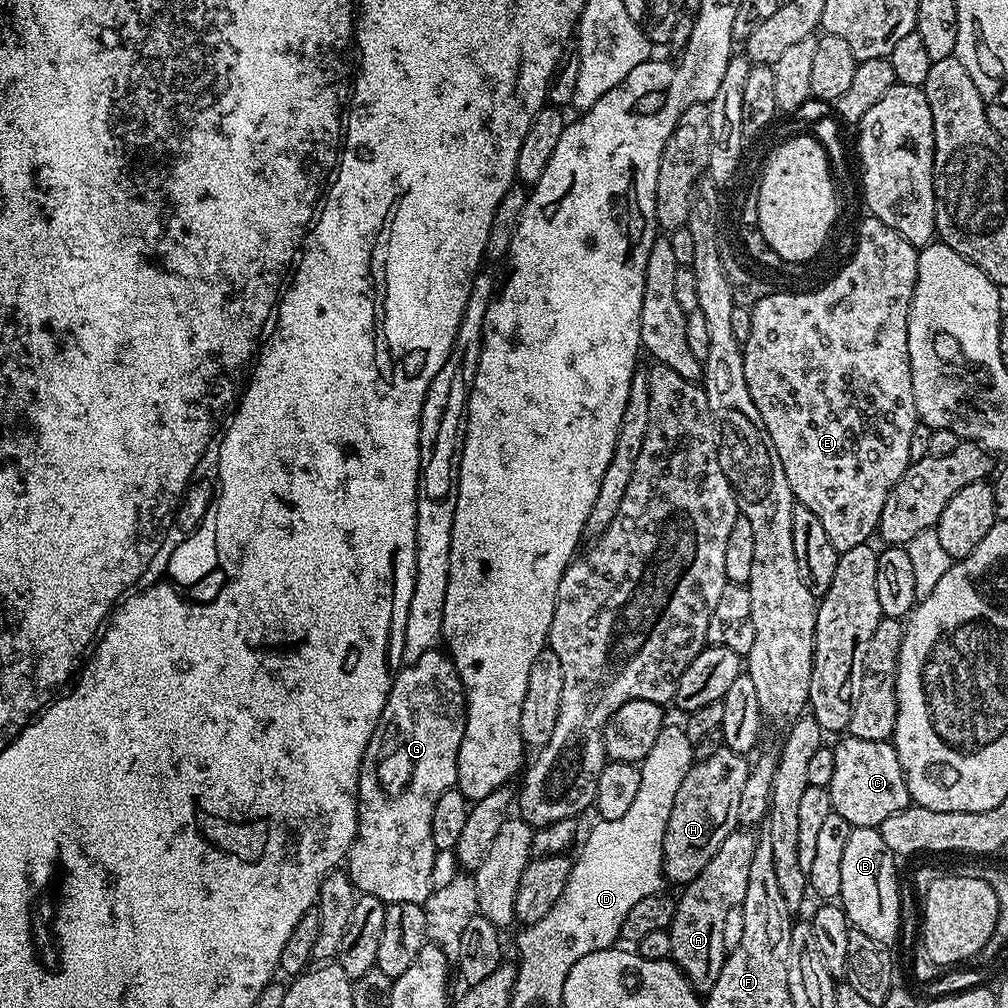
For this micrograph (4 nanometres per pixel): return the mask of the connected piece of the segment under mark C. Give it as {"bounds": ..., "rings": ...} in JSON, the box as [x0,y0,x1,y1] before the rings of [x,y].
{"bounds":[828,734,910,829],"rings":[[[848,734],[834,748],[834,778],[828,783],[832,811],[842,814],[853,828],[879,829],[882,822],[903,812],[910,804],[908,779],[891,743],[863,740]]]}

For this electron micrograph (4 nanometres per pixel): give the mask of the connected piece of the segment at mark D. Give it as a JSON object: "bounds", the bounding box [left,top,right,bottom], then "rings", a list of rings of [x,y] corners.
{"bounds":[559,723,694,952],"rings":[[[669,723],[658,734],[658,738],[654,738],[654,746],[650,746],[650,754],[639,765],[640,781],[638,782],[638,794],[634,797],[633,804],[630,805],[630,810],[626,810],[626,814],[622,814],[622,818],[617,820],[600,820],[596,825],[587,832],[583,837],[584,845],[580,848],[580,853],[575,853],[574,863],[570,870],[570,878],[564,887],[564,899],[560,903],[559,913],[569,912],[568,908],[572,908],[572,912],[584,912],[584,928],[592,928],[592,932],[588,932],[588,948],[593,948],[595,952],[603,948],[611,948],[617,941],[622,926],[622,918],[626,918],[627,912],[636,905],[637,902],[642,902],[642,898],[650,898],[651,896],[663,893],[666,885],[666,877],[664,875],[664,835],[666,834],[666,826],[670,818],[670,810],[674,810],[674,798],[678,794],[678,786],[682,786],[682,778],[686,778],[686,774],[692,769],[694,763],[694,745],[690,742],[688,736],[684,733],[683,727],[678,723]]]}

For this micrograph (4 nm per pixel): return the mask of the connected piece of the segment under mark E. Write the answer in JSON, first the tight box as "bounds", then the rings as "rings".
{"bounds":[742,214,918,553],"rings":[[[868,214],[865,217],[860,224],[856,253],[849,258],[848,265],[829,284],[824,284],[813,292],[769,291],[766,298],[762,298],[751,308],[750,336],[742,344],[746,386],[750,390],[750,398],[754,398],[754,406],[758,406],[758,414],[762,414],[762,422],[766,422],[766,430],[778,450],[778,458],[782,458],[782,470],[786,470],[786,482],[790,482],[795,503],[802,504],[814,510],[814,514],[818,514],[818,522],[822,522],[826,538],[830,538],[839,553],[859,544],[867,544],[873,539],[871,536],[874,536],[880,526],[882,506],[886,506],[890,490],[909,466],[910,438],[918,425],[908,353],[908,311],[913,290],[916,288],[918,248],[876,216]]]}

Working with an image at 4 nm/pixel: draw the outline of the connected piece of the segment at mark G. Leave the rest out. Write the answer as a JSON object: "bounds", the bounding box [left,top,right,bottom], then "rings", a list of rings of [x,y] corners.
{"bounds":[346,650,466,906],"rings":[[[433,650],[401,669],[400,673],[395,673],[386,706],[360,763],[360,777],[356,783],[356,836],[346,857],[346,871],[357,893],[378,898],[386,906],[423,905],[434,888],[432,871],[436,868],[438,853],[430,834],[430,822],[438,798],[455,785],[466,715],[464,683],[456,673],[451,656]]]}

